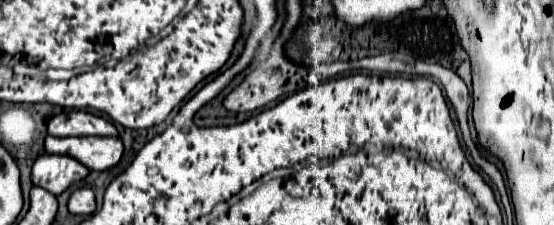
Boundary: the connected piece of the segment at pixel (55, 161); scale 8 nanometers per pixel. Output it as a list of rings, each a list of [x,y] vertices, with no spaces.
[[[40,155],[32,165],[32,183],[50,191],[52,195],[64,193],[74,181],[88,175],[88,167],[66,155]]]

